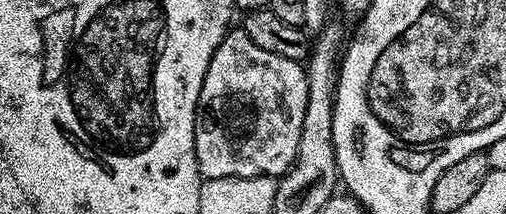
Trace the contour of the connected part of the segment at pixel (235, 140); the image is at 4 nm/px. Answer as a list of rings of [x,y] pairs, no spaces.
[[[244,30],[227,31],[216,53],[212,53],[212,61],[208,61],[208,73],[204,77],[204,85],[200,85],[200,97],[196,109],[194,144],[196,145],[198,172],[202,174],[203,180],[219,179],[229,175],[232,177],[260,177],[261,175],[281,177],[285,175],[286,170],[296,161],[296,149],[300,149],[300,129],[304,129],[304,109],[308,109],[308,81],[305,66],[288,57],[280,57],[277,53],[268,53],[268,49],[260,49],[260,45],[256,45],[252,37],[248,37],[248,33]]]

